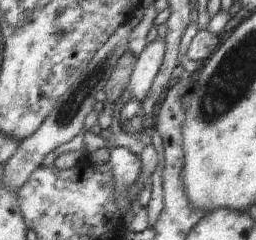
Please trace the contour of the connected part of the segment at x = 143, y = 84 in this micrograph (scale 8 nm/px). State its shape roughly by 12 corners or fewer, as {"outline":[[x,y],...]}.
{"outline":[[164,39],[150,41],[134,63],[130,95],[146,101],[160,71]]}

